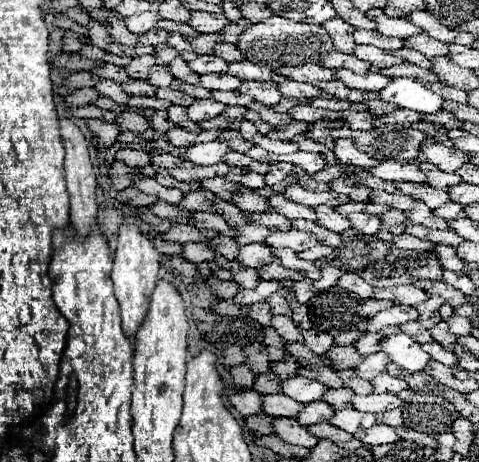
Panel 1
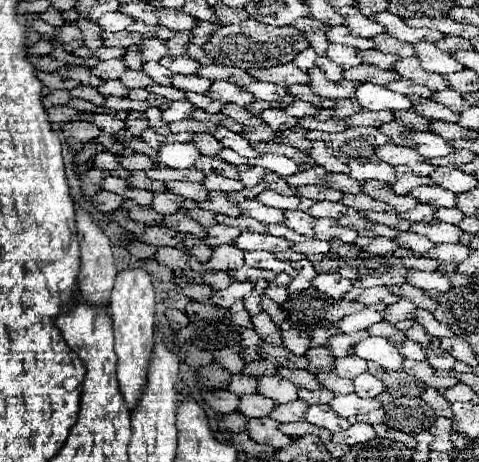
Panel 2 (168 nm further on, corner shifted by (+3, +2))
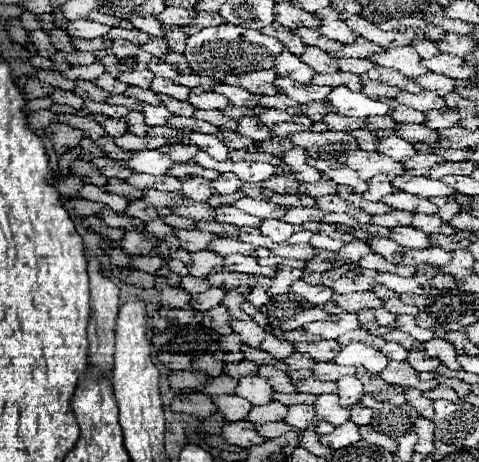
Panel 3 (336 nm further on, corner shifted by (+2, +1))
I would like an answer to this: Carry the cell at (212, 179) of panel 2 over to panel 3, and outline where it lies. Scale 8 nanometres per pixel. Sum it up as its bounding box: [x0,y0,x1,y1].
[182,177,216,201]

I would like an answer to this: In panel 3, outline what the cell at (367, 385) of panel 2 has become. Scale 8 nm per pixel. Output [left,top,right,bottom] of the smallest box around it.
[338,377,366,407]

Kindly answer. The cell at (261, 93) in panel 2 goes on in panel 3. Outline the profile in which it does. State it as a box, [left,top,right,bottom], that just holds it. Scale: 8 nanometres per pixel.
[214,83,258,107]

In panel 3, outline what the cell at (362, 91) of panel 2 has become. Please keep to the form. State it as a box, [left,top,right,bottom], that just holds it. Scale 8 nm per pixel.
[326,87,390,117]

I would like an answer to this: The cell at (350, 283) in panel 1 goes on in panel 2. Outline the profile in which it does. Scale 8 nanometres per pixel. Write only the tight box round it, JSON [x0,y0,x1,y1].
[311,274,351,298]

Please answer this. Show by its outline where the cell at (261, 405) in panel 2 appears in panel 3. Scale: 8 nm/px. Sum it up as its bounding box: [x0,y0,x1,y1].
[212,395,252,421]

